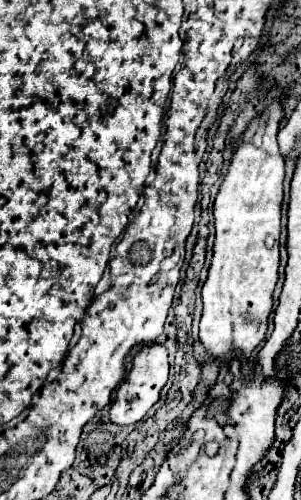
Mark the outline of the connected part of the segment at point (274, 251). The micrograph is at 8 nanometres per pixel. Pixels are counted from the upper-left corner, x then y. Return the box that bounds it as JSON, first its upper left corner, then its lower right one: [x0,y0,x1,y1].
[200,99,284,361]

